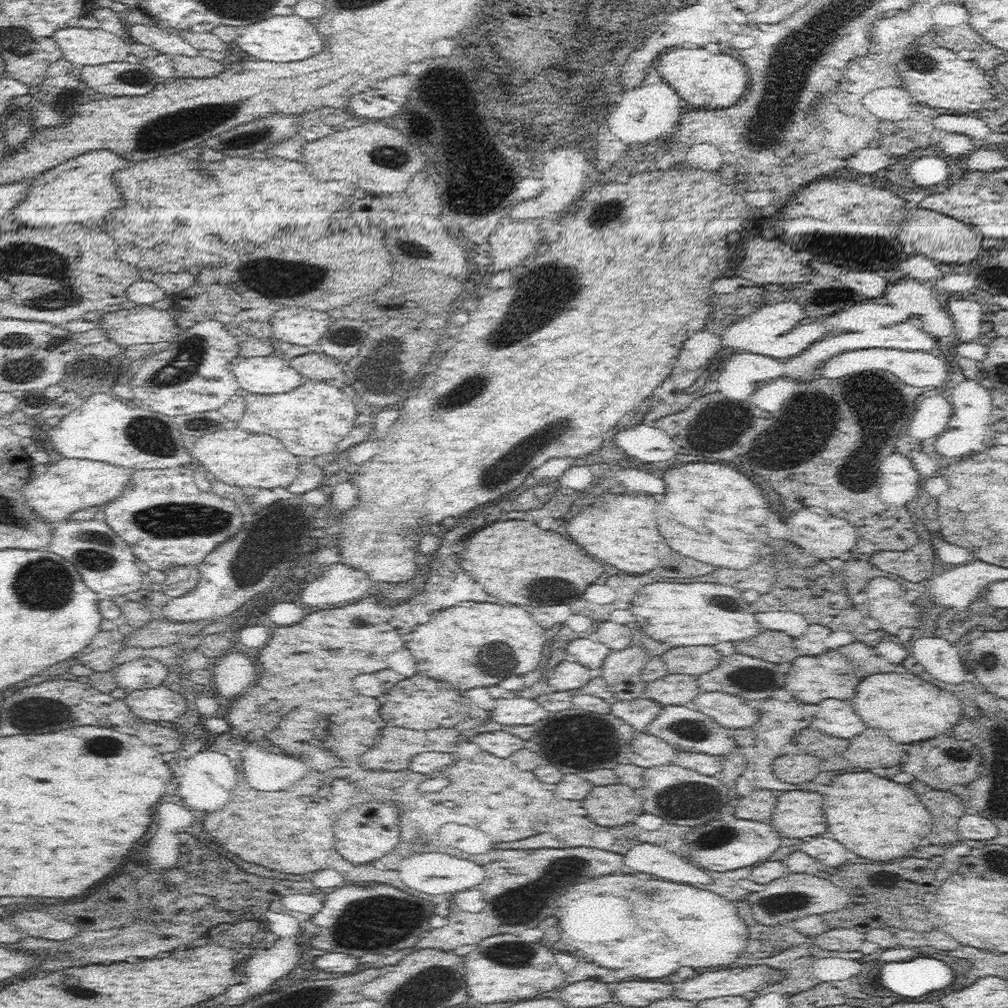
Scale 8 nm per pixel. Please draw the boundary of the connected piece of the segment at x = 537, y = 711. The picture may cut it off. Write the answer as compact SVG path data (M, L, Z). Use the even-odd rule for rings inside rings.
M508 694L495 701L489 718L502 725L534 724L546 716L547 710L537 699Z

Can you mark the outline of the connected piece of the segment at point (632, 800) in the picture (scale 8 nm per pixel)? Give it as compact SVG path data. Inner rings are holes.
M620 784L592 786L582 806L588 810L588 818L600 826L634 822L645 813L640 792Z

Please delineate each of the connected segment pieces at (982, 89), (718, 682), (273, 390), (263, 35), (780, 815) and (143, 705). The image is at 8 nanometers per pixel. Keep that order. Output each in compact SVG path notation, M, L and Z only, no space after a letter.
M936 45L908 46L904 49L900 64L906 63L910 68L900 73L906 84L906 90L913 99L913 103L926 103L932 108L950 108L950 110L980 110L984 108L986 100L992 98L990 82L986 80L984 70L972 60L957 59L954 51L943 49Z
M733 652L731 655L722 656L716 668L700 674L696 684L698 684L698 693L717 691L732 693L749 703L757 704L772 698L774 690L785 686L785 674L778 671L776 663Z
M268 356L242 357L233 361L231 370L240 388L256 394L282 394L304 383L305 378L288 363L286 358Z
M292 14L290 16L274 15L256 24L244 25L240 29L232 49L243 50L258 60L282 63L310 58L310 56L318 54L323 46L322 37L315 24L308 22L308 19Z
M790 790L778 798L770 822L782 837L816 837L827 830L822 796L819 792Z
M163 685L128 691L124 702L139 719L150 721L173 721L186 710L186 699Z

